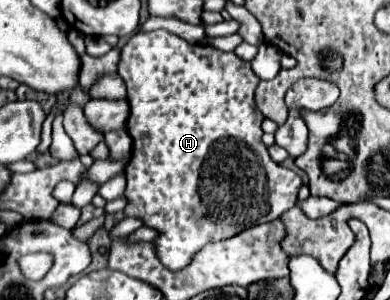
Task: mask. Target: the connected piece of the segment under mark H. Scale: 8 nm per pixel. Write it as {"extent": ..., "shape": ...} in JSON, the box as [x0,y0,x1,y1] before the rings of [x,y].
{"extent":[118,30,303,270],"shape":[[[153,30],[153,32],[143,32],[143,34],[135,34],[121,50],[121,60],[118,64],[118,74],[124,80],[129,94],[129,102],[131,102],[131,114],[127,118],[127,134],[133,140],[133,152],[131,152],[131,160],[125,168],[125,178],[127,178],[127,190],[125,196],[129,200],[129,204],[125,206],[123,214],[125,216],[133,216],[143,220],[145,226],[153,228],[159,232],[159,236],[153,240],[155,246],[155,254],[157,258],[169,268],[169,270],[181,270],[187,264],[191,264],[193,256],[207,244],[207,242],[219,242],[225,238],[231,238],[251,226],[263,224],[263,222],[271,222],[277,220],[283,212],[287,212],[289,208],[295,206],[297,202],[297,194],[299,188],[303,186],[301,176],[295,176],[293,170],[277,164],[271,160],[271,156],[267,154],[265,144],[261,142],[261,122],[263,122],[263,114],[255,108],[255,88],[259,84],[259,78],[255,76],[255,72],[251,70],[249,62],[239,60],[233,52],[221,52],[215,50],[211,46],[203,46],[203,44],[189,44],[187,40],[167,32],[167,30]]]}

